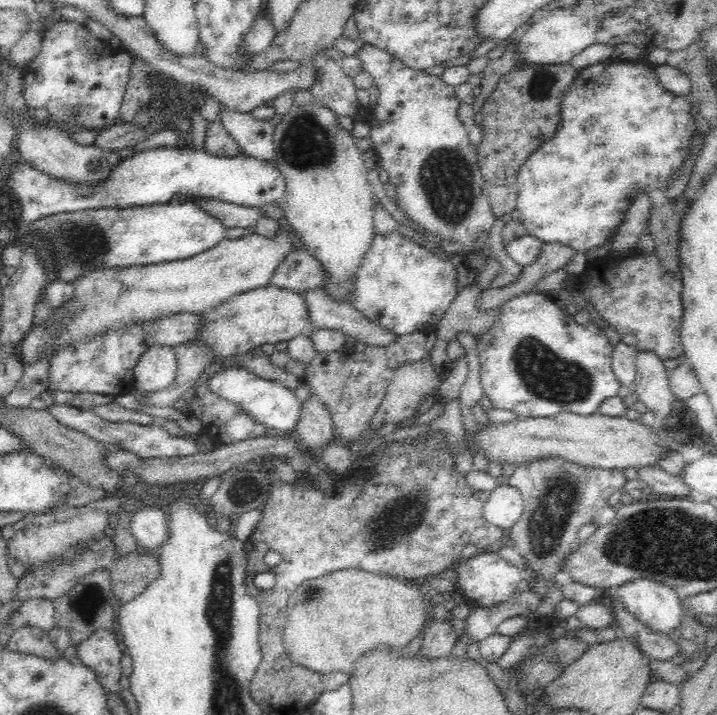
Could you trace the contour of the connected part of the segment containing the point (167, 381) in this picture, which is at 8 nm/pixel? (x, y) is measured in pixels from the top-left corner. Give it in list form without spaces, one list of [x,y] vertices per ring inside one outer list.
[[[149,346],[134,367],[134,386],[138,390],[156,392],[168,388],[177,373],[177,356],[173,347]]]

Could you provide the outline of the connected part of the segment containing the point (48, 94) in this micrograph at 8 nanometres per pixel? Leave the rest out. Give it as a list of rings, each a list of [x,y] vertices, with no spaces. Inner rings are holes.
[[[60,19],[44,33],[40,52],[20,69],[23,71],[22,94],[30,111],[47,108],[51,123],[56,126],[80,125],[87,129],[105,129],[115,123],[120,114],[121,102],[126,92],[133,54],[124,48],[112,47],[110,42],[100,40],[85,25],[78,22]]]

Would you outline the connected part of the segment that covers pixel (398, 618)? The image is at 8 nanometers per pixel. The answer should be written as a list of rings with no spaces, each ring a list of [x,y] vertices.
[[[354,568],[338,570],[338,572],[330,572],[322,578],[305,580],[291,594],[286,606],[287,621],[283,626],[282,640],[288,657],[295,664],[300,664],[322,675],[335,671],[352,675],[354,664],[366,652],[370,652],[378,646],[401,649],[410,644],[410,640],[422,632],[422,628],[424,628],[422,624],[426,624],[427,628],[430,611],[431,606],[426,600],[424,601],[422,594],[416,588],[400,582],[398,578]]]

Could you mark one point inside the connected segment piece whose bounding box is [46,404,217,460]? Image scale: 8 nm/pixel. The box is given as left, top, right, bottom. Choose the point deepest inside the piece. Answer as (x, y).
(150, 441)

